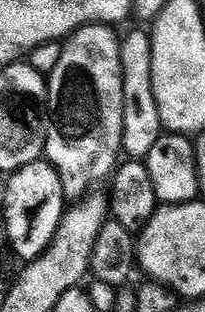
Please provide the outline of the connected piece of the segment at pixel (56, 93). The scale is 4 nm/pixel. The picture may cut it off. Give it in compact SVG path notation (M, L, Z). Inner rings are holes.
M91 24L74 31L62 42L60 61L48 76L44 158L56 168L70 200L85 199L97 182L105 183L113 175L123 153L122 44L119 35L110 30L113 29L106 24ZM101 150L102 158L98 158Z

